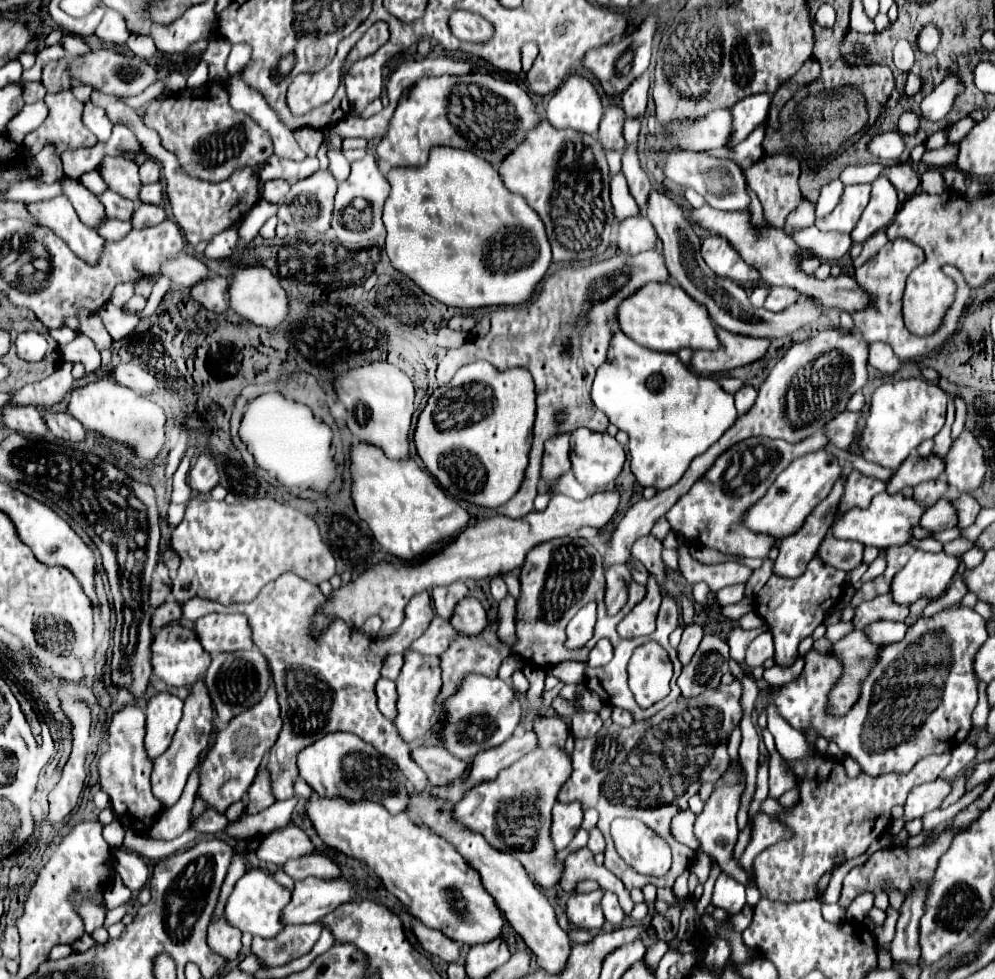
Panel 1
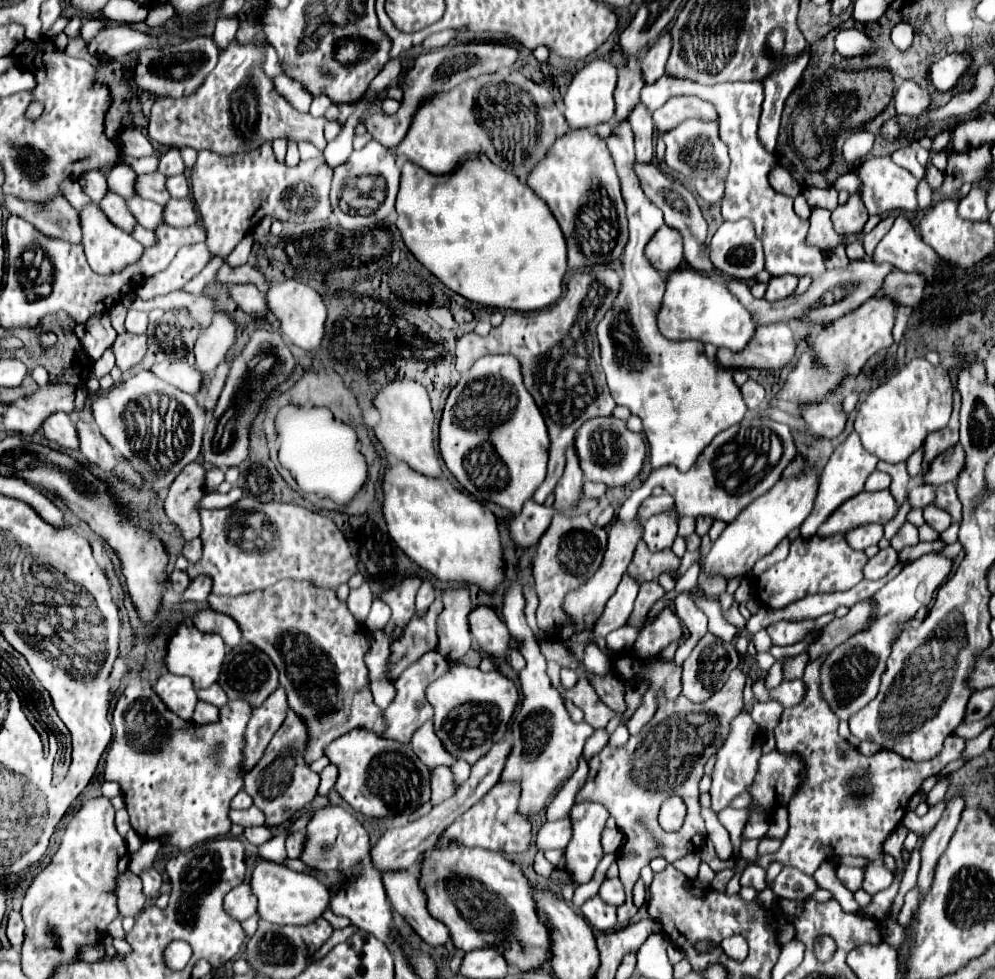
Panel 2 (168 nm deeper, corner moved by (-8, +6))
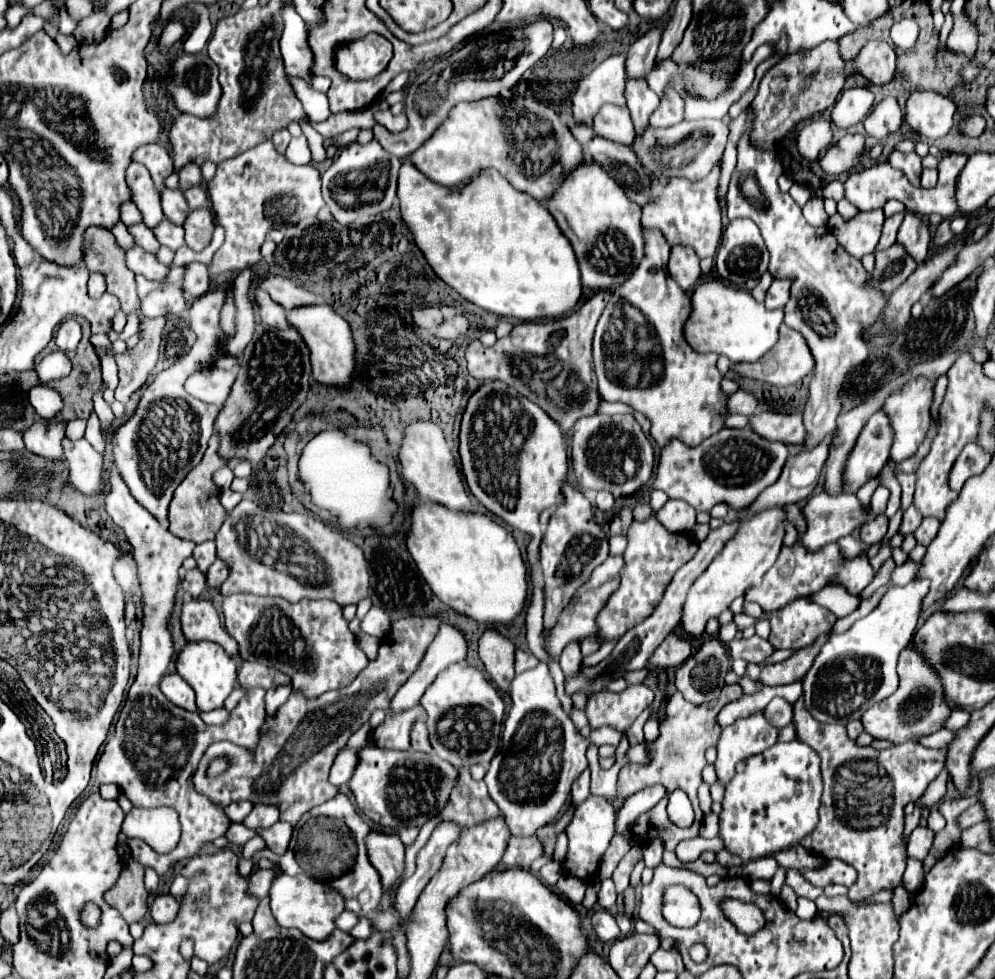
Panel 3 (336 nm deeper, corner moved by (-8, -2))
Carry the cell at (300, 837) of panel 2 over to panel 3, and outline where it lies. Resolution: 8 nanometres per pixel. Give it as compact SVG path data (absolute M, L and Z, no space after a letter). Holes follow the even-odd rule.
M277 821L273 827L267 827L265 831L255 831L263 841L265 845L277 853L277 855L283 855L287 851L287 845L289 845L289 839L291 839L291 833L293 833L293 827L285 821Z

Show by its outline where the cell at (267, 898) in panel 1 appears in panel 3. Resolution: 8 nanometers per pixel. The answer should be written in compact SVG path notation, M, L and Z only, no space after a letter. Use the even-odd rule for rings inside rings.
M279 873L273 879L269 897L271 897L271 911L281 927L295 927L303 935L307 935L315 941L327 939L333 933L333 929L335 929L333 919L337 915L341 915L341 911L345 909L341 895L337 891L333 891L333 887L329 887L329 883L321 883L319 879L309 879L305 875L291 877L291 875Z

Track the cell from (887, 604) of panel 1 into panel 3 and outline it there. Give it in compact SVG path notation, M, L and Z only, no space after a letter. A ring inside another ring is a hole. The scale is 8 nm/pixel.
M821 635L813 645L799 649L795 655L791 655L789 659L785 659L781 663L765 665L761 669L759 683L765 685L765 687L779 687L779 685L789 685L793 681L801 681L803 675L805 675L805 671L811 667L813 659L817 657L817 653L825 645L827 637L829 635Z

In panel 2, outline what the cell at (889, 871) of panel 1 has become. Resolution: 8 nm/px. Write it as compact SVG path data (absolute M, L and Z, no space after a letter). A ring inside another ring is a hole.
M839 865L837 867L837 877L839 881L851 891L855 893L861 885L863 885L863 877L865 877L865 871L861 867L851 867L851 865Z

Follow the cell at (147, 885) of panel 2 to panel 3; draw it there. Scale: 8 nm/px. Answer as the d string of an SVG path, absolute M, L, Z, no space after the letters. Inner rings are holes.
M157 895L151 905L151 917L155 923L171 923L177 917L179 903L173 895Z

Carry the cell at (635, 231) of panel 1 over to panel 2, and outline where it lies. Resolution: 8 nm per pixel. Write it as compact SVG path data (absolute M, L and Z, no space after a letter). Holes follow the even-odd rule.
M667 225L659 227L657 235L649 241L649 247L645 247L645 257L653 263L653 267L657 267L657 271L675 271L683 259L683 245L677 229Z

